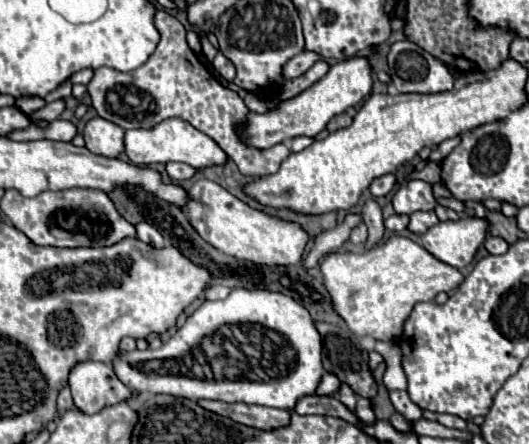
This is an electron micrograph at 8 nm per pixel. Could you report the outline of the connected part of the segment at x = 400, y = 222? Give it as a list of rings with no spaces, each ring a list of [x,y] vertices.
[[[392,215],[392,217],[386,219],[386,229],[400,233],[400,231],[404,231],[408,227],[408,221],[410,221],[408,215]]]

